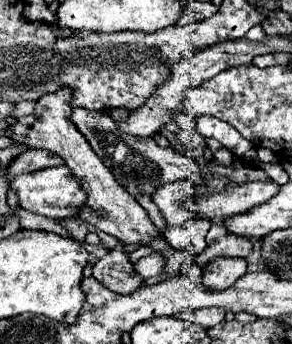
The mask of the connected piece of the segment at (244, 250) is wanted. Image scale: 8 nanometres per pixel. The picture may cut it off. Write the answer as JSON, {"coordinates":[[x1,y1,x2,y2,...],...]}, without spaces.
{"coordinates":[[227,235,215,243,211,243,203,253,199,253,197,257,193,257,191,263,199,265,201,269,205,269,205,265,211,261,211,259,217,259,217,257,247,257,251,251,251,243,249,241,243,241,235,235]]}

